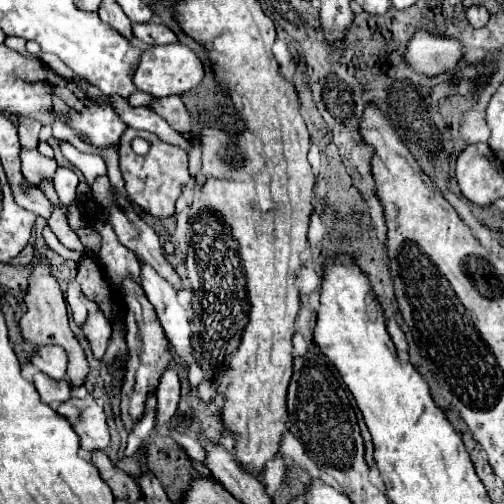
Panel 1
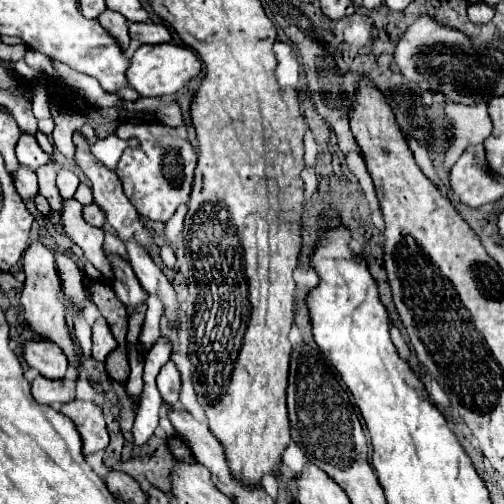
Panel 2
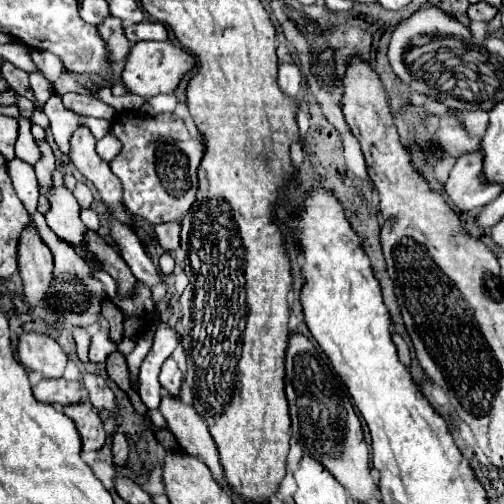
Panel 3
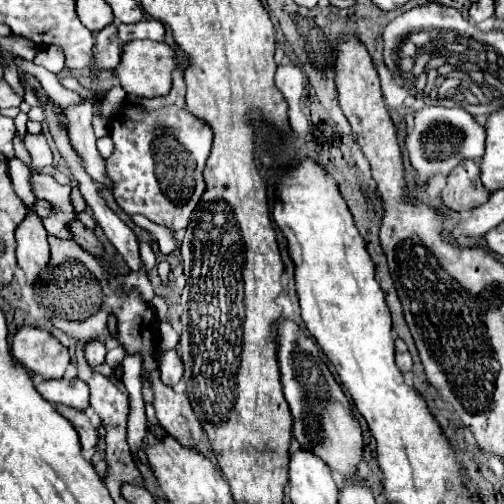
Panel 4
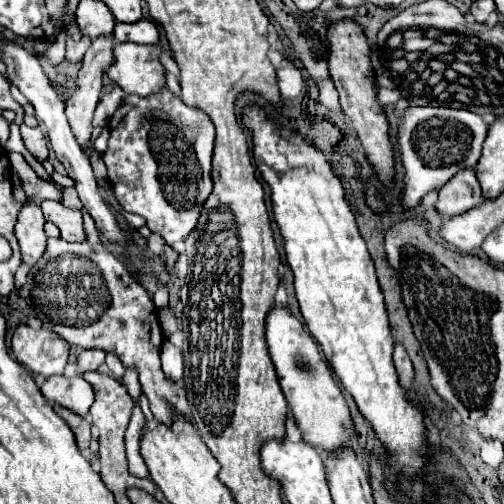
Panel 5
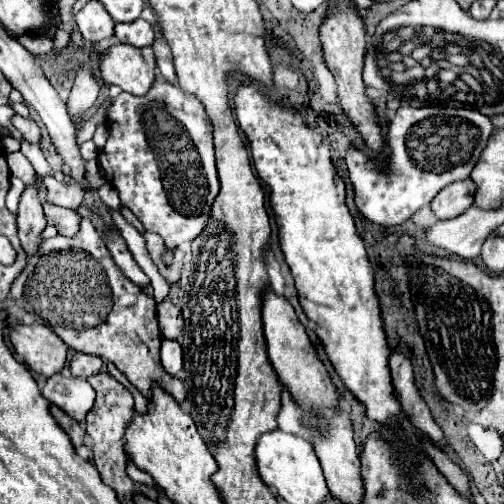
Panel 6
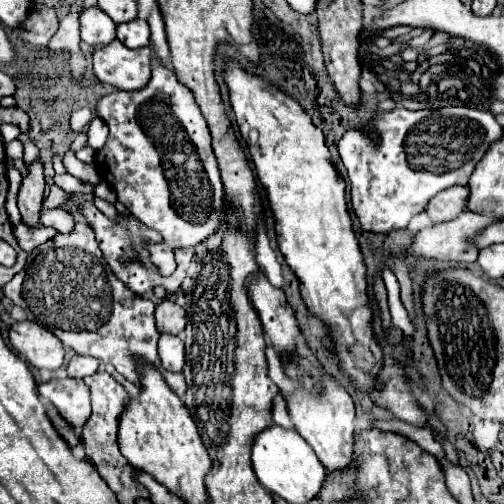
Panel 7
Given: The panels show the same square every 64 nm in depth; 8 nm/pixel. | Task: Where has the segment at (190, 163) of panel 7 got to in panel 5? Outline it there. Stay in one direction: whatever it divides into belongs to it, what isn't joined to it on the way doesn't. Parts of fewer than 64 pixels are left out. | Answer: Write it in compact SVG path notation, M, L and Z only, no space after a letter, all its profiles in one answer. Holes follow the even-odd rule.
M168 88L140 98L122 98L116 116L108 124L110 140L102 160L120 206L140 214L150 232L160 234L166 244L186 240L198 226L206 198L212 194L212 146L214 124L200 110L186 106Z

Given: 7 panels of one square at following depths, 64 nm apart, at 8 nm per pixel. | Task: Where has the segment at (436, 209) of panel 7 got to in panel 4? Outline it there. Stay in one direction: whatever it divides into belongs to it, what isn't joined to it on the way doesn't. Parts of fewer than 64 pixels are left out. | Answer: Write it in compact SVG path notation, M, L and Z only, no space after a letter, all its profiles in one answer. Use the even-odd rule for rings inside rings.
M464 162L450 172L448 184L442 190L440 200L442 200L444 208L458 212L458 214L466 214L472 208L484 204L484 200L488 196L490 196L490 192L480 182L478 164Z

